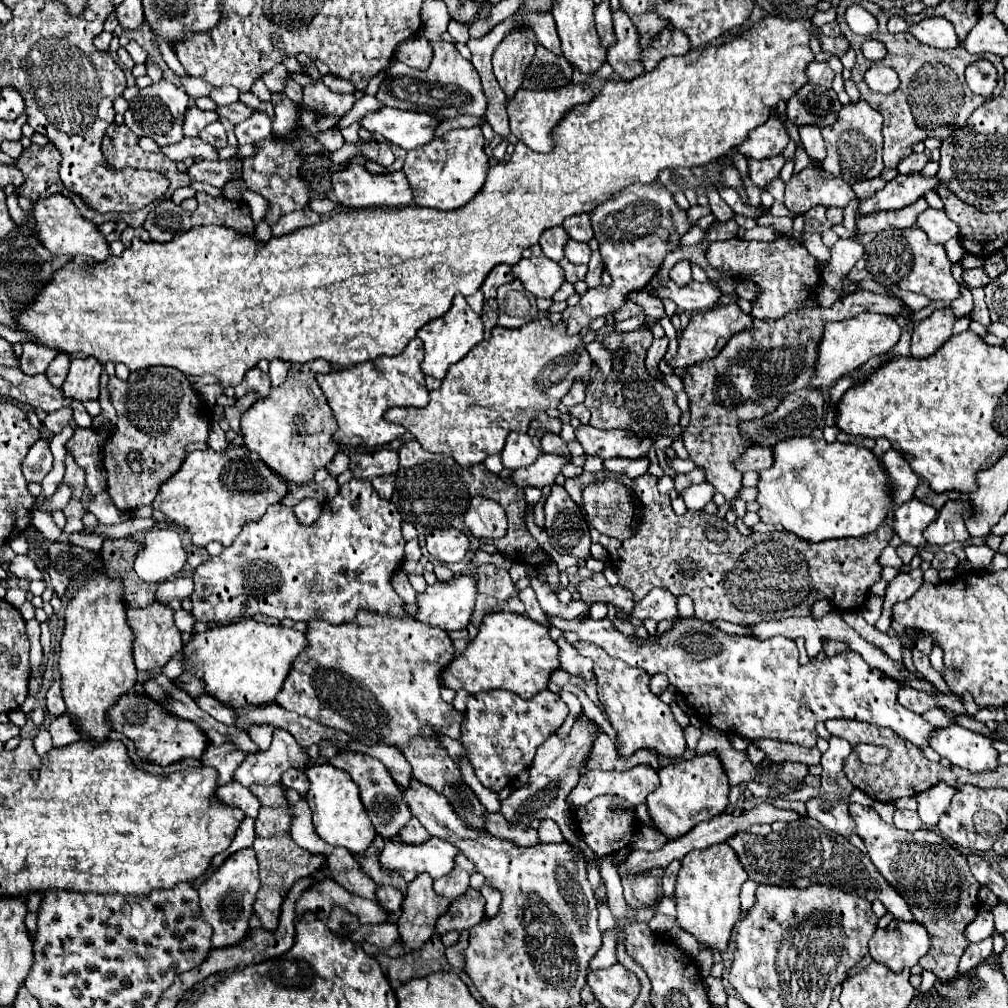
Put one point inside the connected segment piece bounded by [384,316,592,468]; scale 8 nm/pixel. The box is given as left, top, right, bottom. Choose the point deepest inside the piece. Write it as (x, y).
(502, 384)

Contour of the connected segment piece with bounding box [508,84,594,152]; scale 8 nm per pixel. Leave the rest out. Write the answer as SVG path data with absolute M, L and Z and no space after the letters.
M570 84L558 90L518 90L514 100L508 102L512 134L534 152L550 152L556 146L552 140L554 126L558 126L566 112L570 112L574 106L586 104L592 98L594 94L586 84Z

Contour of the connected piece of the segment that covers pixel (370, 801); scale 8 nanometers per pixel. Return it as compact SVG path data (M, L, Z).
M340 752L338 756L330 758L330 764L348 772L352 776L352 780L358 784L360 800L362 800L362 804L364 804L370 820L372 820L376 834L382 836L384 840L396 840L398 832L412 818L412 812L410 812L410 808L402 796L402 788L392 780L388 768L380 760L366 756L366 754L360 754L360 752Z

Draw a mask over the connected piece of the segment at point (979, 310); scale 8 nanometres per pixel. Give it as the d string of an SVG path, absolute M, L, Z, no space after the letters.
M984 288L972 290L972 296L974 296L974 310L972 310L970 316L974 320L978 320L982 326L988 326L990 316L988 316L988 308L986 308L986 302L984 302Z

